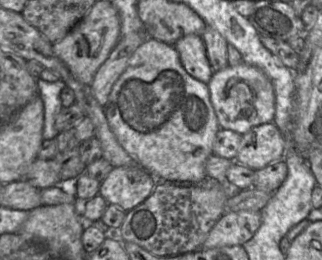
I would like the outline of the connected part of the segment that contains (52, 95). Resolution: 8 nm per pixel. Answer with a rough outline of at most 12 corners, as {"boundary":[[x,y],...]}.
{"boundary":[[36,79],[44,104],[43,140],[55,139],[55,120],[63,108],[62,80]]}

